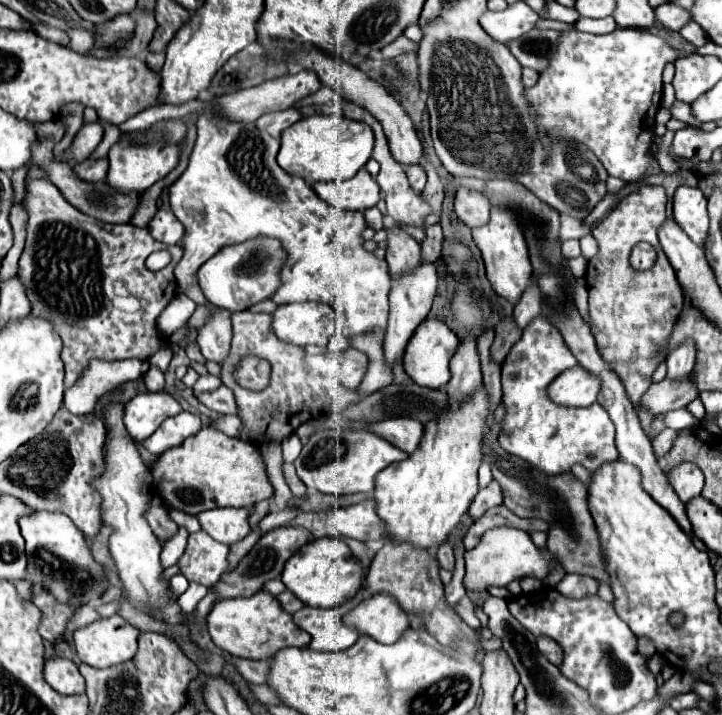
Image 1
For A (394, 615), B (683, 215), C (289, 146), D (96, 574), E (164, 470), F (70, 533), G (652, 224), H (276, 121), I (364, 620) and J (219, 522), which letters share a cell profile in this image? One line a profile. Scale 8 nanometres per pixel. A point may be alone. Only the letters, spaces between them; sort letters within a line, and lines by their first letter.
A I
B
C
D F
E
G
H
J

